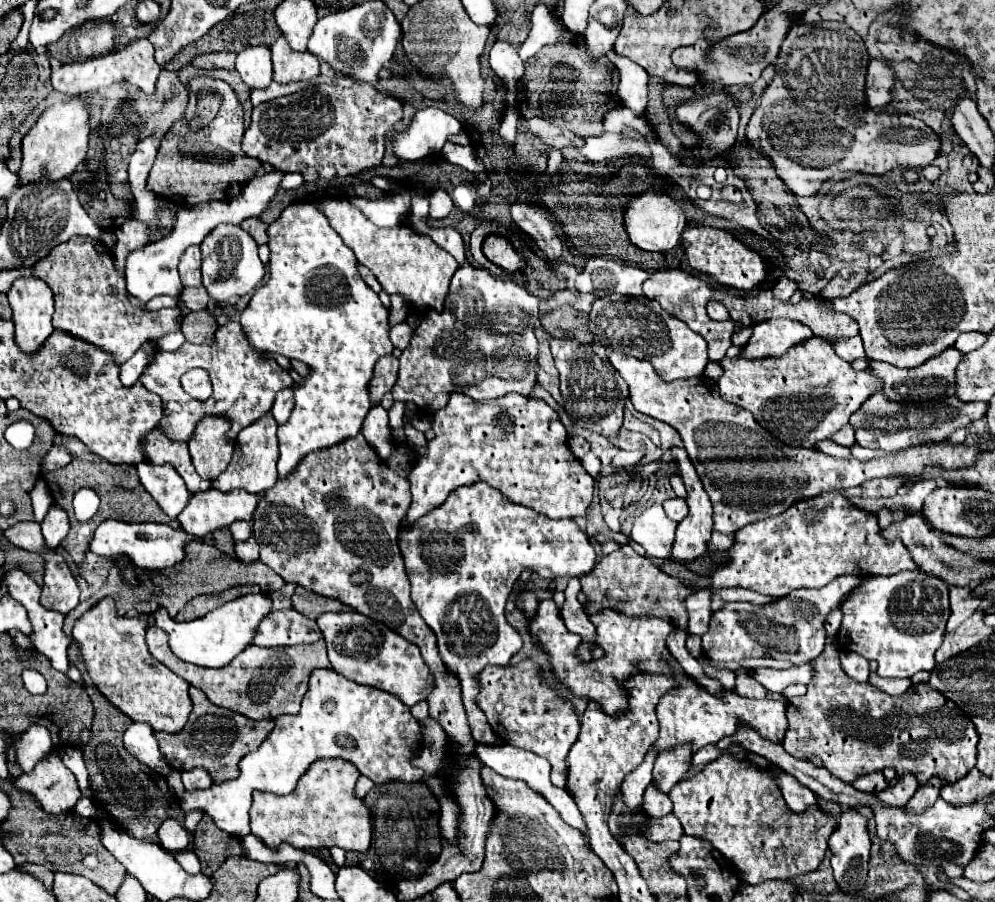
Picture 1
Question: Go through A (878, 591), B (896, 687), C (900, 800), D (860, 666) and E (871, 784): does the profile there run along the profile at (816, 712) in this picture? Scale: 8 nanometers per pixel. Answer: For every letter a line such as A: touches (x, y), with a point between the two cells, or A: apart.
A: touches (837, 645)
B: touches (887, 692)
C: touches (913, 777)
D: touches (847, 673)
E: touches (868, 774)

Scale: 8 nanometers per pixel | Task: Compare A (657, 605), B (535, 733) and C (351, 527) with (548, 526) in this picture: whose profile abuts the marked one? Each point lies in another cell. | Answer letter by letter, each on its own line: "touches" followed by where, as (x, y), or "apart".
A: touches (592, 568)
B: touches (480, 705)
C: touches (434, 634)

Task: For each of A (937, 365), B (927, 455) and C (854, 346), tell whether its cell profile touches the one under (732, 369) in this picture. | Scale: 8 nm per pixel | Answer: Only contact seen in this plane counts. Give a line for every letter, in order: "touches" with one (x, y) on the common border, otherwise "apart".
A: touches (877, 378)
B: touches (758, 422)
C: touches (837, 354)

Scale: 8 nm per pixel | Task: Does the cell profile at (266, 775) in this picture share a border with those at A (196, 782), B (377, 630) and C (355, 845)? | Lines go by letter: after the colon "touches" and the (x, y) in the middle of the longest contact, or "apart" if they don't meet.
A: touches (198, 790)
B: touches (370, 686)
C: touches (296, 783)

